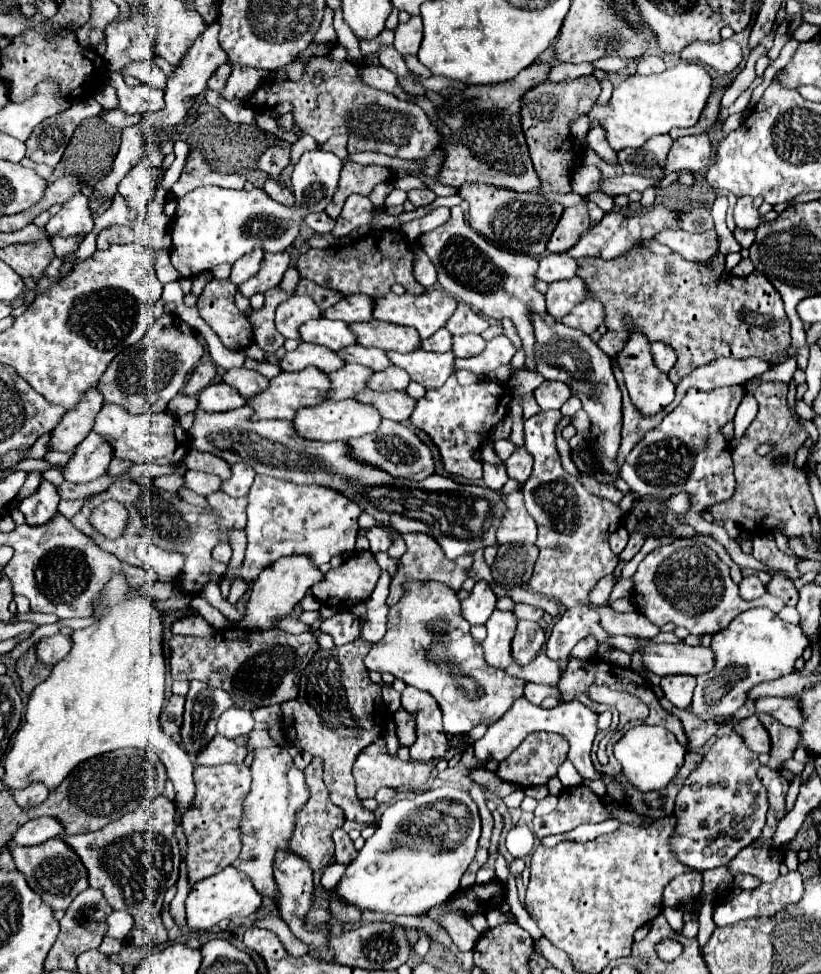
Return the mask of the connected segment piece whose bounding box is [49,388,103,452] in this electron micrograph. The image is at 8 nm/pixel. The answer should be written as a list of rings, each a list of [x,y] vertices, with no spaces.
[[[91,388],[81,404],[73,410],[69,410],[63,420],[57,424],[55,432],[51,432],[49,446],[59,452],[73,452],[91,432],[95,416],[99,414],[103,396],[99,394],[97,388]]]

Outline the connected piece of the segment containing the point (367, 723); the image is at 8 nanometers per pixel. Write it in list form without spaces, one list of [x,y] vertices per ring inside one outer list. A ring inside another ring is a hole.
[[[357,638],[351,644],[335,646],[331,650],[317,650],[307,668],[301,672],[299,696],[291,702],[281,704],[283,710],[283,732],[287,740],[303,752],[321,756],[325,760],[325,784],[331,802],[337,804],[347,820],[377,826],[375,814],[361,806],[355,794],[355,778],[351,774],[353,762],[359,752],[373,744],[381,736],[377,718],[377,698],[381,688],[371,682],[369,672],[363,664],[371,642]]]

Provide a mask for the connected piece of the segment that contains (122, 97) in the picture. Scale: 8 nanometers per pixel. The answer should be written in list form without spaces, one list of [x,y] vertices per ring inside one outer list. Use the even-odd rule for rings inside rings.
[[[119,72],[109,74],[109,80],[117,90],[119,108],[123,112],[127,112],[127,114],[145,114],[149,110],[163,108],[163,92],[161,90],[151,88],[147,84],[127,86]]]

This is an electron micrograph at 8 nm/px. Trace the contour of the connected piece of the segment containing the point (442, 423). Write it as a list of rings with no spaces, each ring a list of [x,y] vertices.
[[[451,374],[451,380],[447,380],[447,384],[443,384],[439,390],[429,390],[423,398],[417,400],[411,422],[415,428],[423,430],[439,448],[441,462],[449,474],[471,479],[480,479],[483,476],[487,488],[501,490],[503,484],[509,480],[505,464],[495,466],[495,472],[485,472],[483,463],[475,460],[473,454],[487,440],[487,434],[493,430],[493,426],[505,418],[509,402],[511,392],[497,382],[481,380],[471,386],[459,386],[455,374]]]

